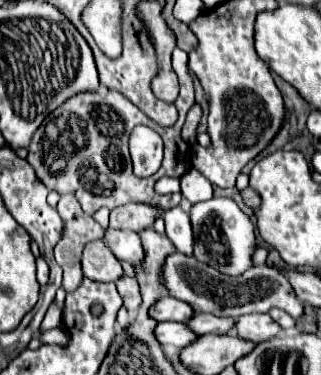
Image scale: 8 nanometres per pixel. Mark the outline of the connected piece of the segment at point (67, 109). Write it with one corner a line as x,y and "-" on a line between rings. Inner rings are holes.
175,48
173,68
181,84
181,92
175,102
179,110
179,120
175,122
173,128
163,128
159,124
153,124
153,120
149,120
141,110
135,110
135,106
123,94
115,90
109,90
107,98
101,96
99,92
81,92
65,100
65,106
59,108
59,114
51,114
39,126
39,130
35,132
29,144
27,162
35,168
37,176
41,176
43,184
49,190
55,190
59,194
75,194
79,198
81,208
87,214
95,214
101,206
107,206
109,210
113,210
117,206
133,204
133,202
155,206
161,212
175,208
183,196
181,194
161,196
155,192
155,182
163,176
183,176
191,166
189,146
181,140
181,126
185,122
187,112
195,104
195,100
193,100
193,82
187,68
187,52
-
59,116
77,116
79,120
53,120
-
137,124
145,124
153,128
163,138
165,150
167,150
163,166
159,168
157,174
149,178
137,178
131,170
127,140
129,140
129,132

